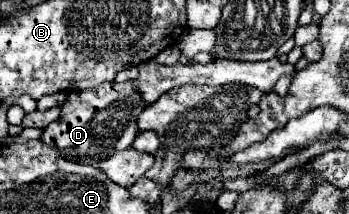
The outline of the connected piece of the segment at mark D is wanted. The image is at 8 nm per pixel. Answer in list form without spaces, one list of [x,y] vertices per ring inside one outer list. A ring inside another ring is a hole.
[[[104,83],[96,91],[76,91],[68,95],[68,101],[60,109],[60,119],[44,127],[40,141],[50,147],[58,147],[60,155],[68,161],[98,167],[100,161],[108,159],[112,151],[128,149],[138,133],[136,117],[146,105],[136,93],[134,83]]]

